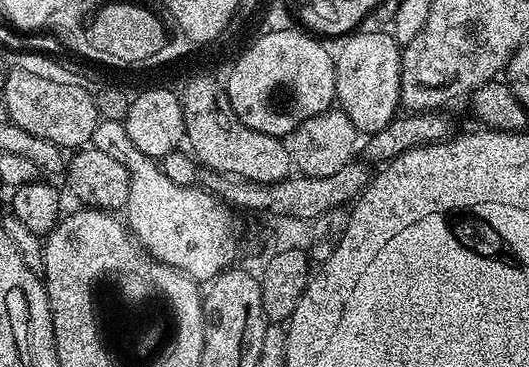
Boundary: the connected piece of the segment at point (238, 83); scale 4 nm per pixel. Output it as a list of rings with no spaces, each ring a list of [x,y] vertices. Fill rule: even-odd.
[[[302,31],[259,34],[255,43],[238,60],[233,60],[225,88],[236,117],[244,125],[260,133],[288,137],[308,117],[316,117],[335,106],[334,55],[326,52],[313,34]]]

